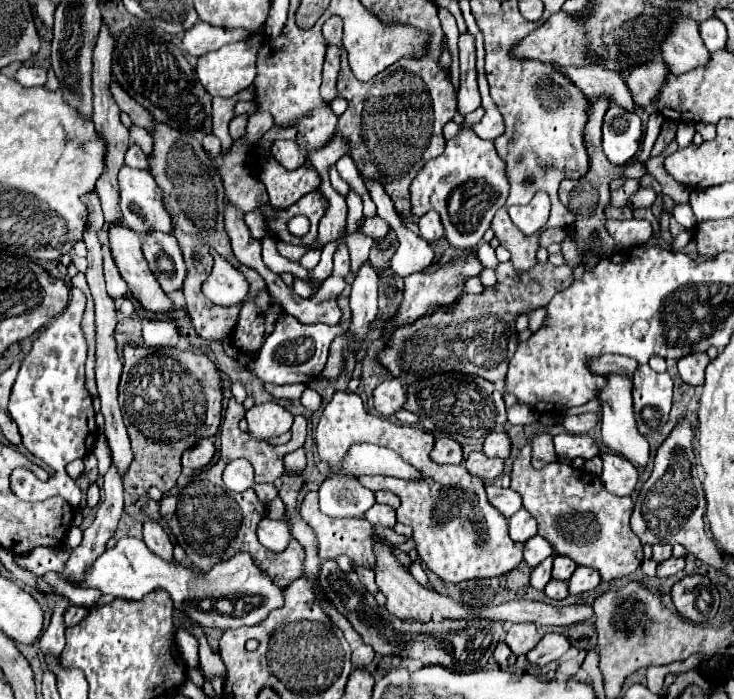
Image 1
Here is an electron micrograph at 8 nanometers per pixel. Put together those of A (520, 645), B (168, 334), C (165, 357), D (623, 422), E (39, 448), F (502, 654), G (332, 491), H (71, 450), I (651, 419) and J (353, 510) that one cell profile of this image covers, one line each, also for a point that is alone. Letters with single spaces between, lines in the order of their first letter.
A
B
C
D
E H
F
G J
I

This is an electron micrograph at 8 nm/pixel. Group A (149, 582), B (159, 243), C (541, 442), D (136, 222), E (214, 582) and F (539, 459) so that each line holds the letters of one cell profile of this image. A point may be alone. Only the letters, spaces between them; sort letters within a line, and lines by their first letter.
A E
B
C F
D

